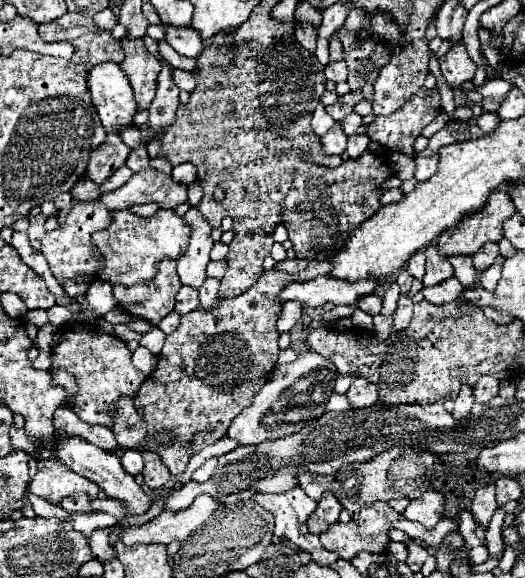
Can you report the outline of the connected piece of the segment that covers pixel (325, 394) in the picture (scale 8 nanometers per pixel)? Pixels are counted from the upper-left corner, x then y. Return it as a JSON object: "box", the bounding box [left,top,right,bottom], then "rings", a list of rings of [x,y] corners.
{"box":[227,351,337,445],"rings":[[[313,351],[301,353],[293,363],[277,365],[259,395],[255,395],[253,405],[233,419],[227,437],[235,439],[239,445],[257,445],[261,441],[275,441],[285,435],[299,433],[305,425],[325,413],[325,405],[333,393],[335,379],[337,369],[331,359],[323,359],[323,355]]]}

